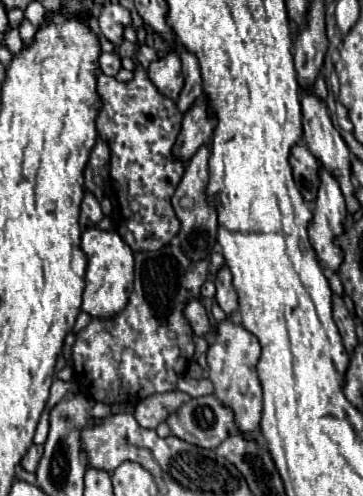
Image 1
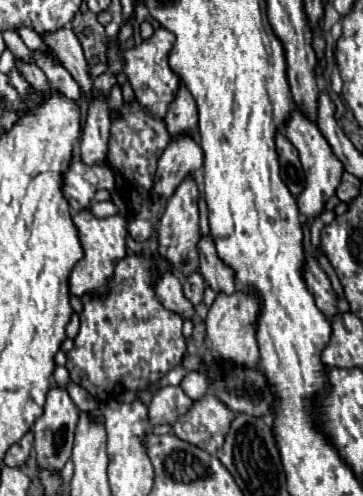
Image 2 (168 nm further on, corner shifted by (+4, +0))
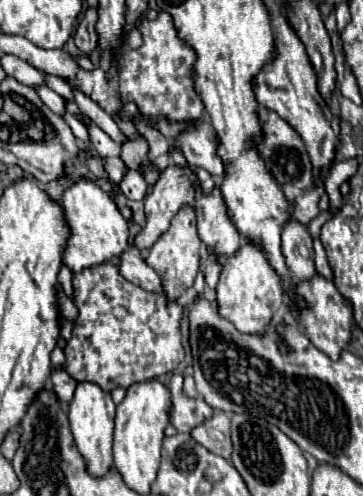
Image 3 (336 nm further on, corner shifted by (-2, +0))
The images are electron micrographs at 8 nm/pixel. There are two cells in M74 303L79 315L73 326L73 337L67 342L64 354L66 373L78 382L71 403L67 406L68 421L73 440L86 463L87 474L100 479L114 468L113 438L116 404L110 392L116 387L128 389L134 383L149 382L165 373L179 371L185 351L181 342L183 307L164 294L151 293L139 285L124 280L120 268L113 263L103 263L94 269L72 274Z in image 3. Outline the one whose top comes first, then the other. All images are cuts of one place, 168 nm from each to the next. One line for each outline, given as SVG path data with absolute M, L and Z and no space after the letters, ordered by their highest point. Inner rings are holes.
M103 263L94 269L72 274L74 303L79 315L73 326L73 337L67 342L64 354L66 373L77 382L91 382L107 392L116 387L128 389L134 383L149 382L165 373L179 371L185 351L181 342L183 307L164 294L151 293L139 285L124 280L120 268L113 263Z
M78 382L71 403L67 406L73 440L86 463L87 474L100 479L114 468L113 438L116 404L110 392L91 382Z

